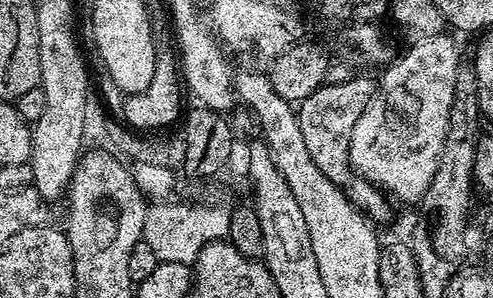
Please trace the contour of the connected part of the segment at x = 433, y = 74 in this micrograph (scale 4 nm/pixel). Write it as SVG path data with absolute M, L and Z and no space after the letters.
M446 32L432 36L432 40L415 42L407 50L410 51L399 58L397 55L383 69L387 70L383 72L382 79L377 79L374 97L354 125L354 134L350 137L350 165L359 178L365 178L391 199L399 198L402 202L418 204L432 184L437 162L444 151L460 57L457 44Z

